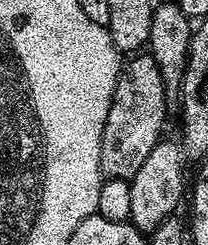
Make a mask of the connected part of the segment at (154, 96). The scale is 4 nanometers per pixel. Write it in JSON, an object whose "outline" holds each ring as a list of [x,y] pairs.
{"outline":[[[143,51],[130,58],[131,62],[124,64],[119,70],[119,78],[113,91],[113,99],[109,107],[109,115],[105,119],[105,127],[101,135],[101,171],[104,178],[116,177],[122,181],[130,181],[137,171],[141,171],[141,166],[145,164],[145,159],[149,159],[149,151],[164,136],[163,124],[167,121],[167,109],[169,103],[165,99],[163,90],[163,80],[161,71],[155,66],[155,60],[151,58],[150,52]]]}

